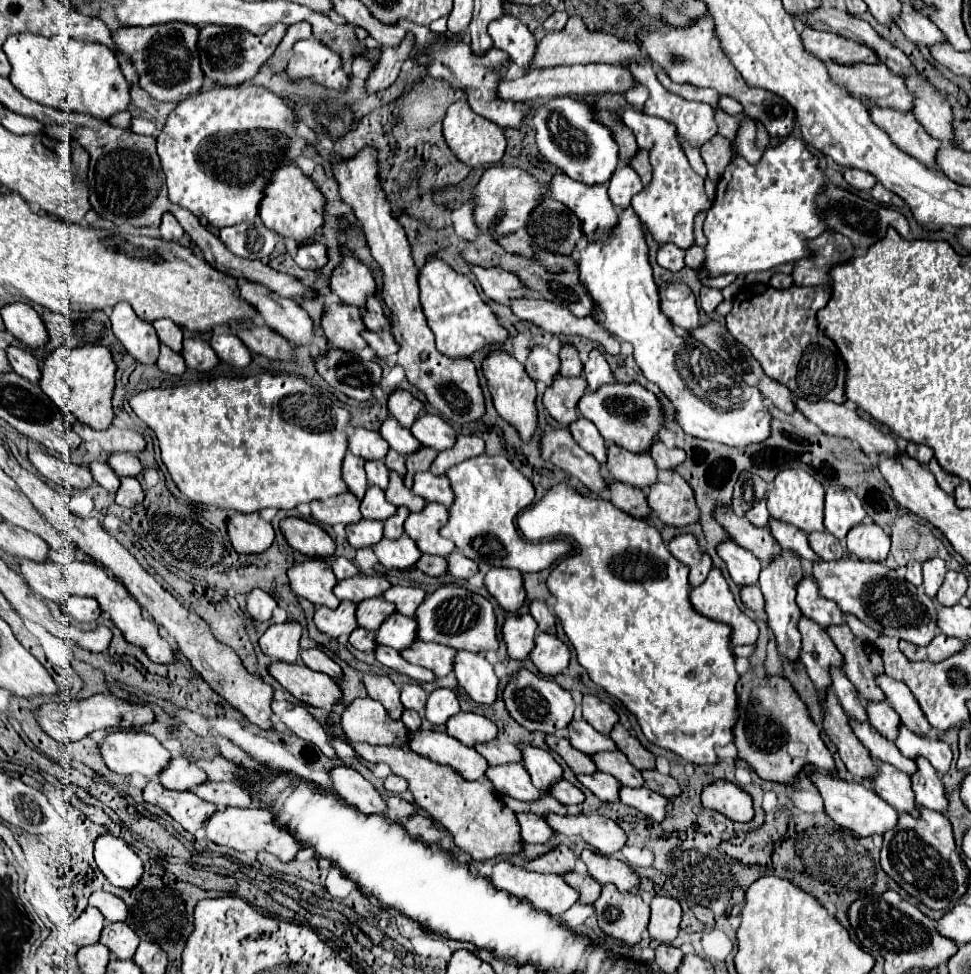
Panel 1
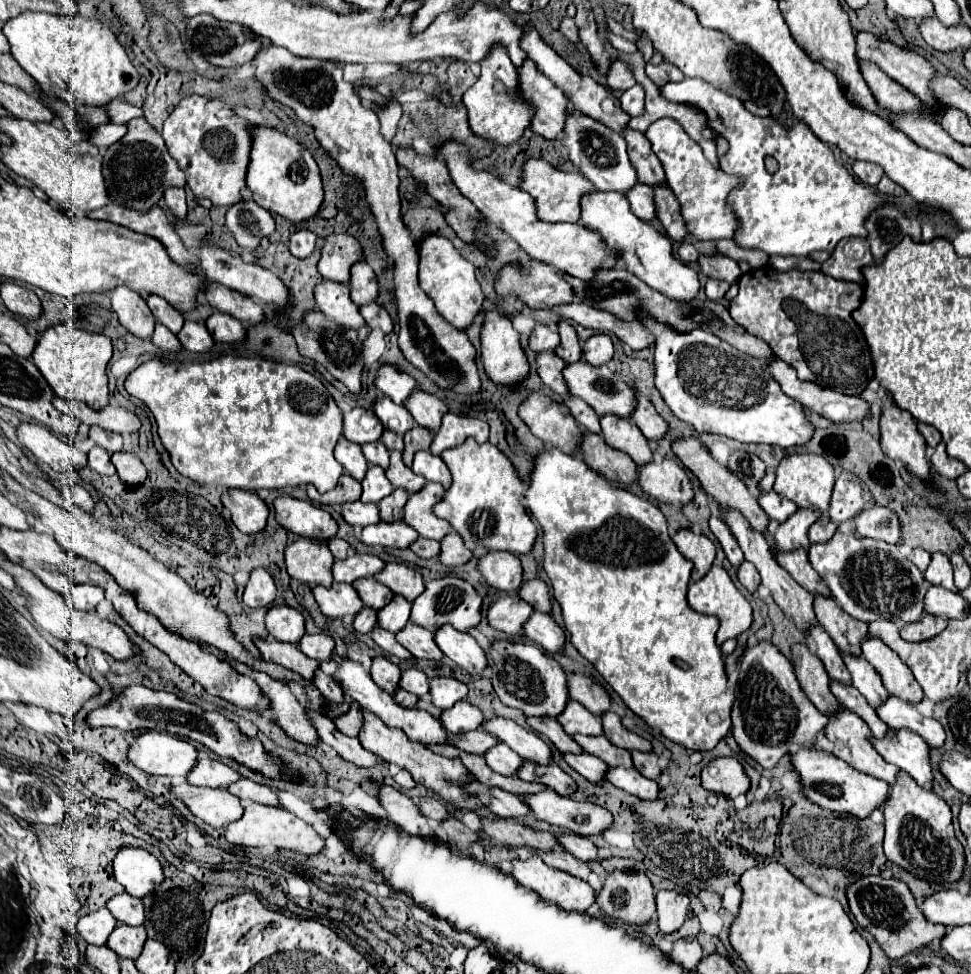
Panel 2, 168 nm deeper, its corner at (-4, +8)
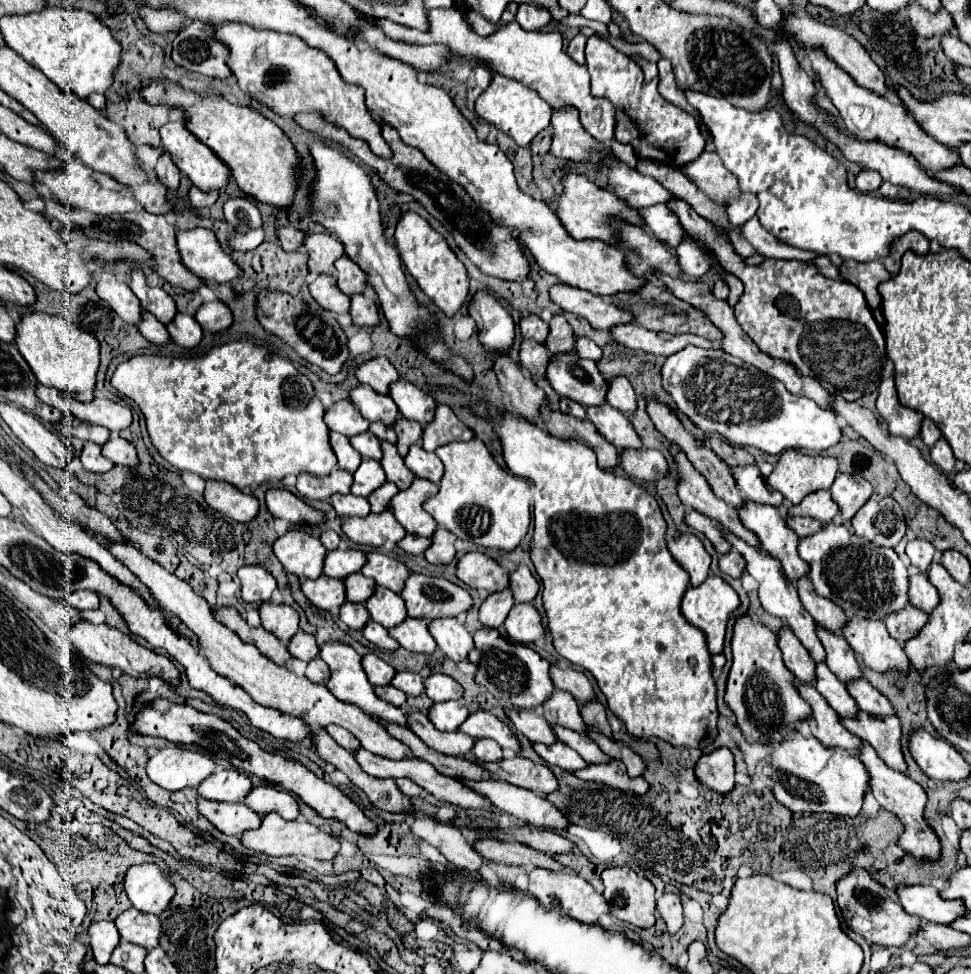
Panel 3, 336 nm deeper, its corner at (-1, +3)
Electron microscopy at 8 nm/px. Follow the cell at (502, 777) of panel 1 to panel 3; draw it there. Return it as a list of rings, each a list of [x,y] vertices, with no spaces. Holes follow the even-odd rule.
[[[488,738],[476,740],[472,752],[480,762],[500,762],[504,758],[502,748],[494,740],[488,740]]]

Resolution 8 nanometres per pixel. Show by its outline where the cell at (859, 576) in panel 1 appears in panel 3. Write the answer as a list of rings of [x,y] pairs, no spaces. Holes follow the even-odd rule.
[[[834,522],[824,524],[824,528],[820,532],[816,532],[816,536],[808,536],[808,538],[800,540],[798,554],[804,562],[810,564],[810,580],[812,580],[816,592],[820,596],[832,600],[834,604],[838,604],[850,618],[860,616],[860,618],[884,622],[884,618],[888,614],[906,608],[910,602],[908,600],[908,570],[906,570],[904,562],[898,558],[898,554],[892,548],[872,544],[872,542],[848,532],[848,528],[842,524],[834,524]]]

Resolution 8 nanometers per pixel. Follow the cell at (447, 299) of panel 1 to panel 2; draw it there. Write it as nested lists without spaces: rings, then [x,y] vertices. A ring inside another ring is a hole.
[[[423,231],[421,237],[425,239],[419,243],[419,285],[433,299],[437,311],[453,327],[465,331],[465,327],[473,321],[483,303],[483,291],[475,279],[475,269],[467,259],[459,255],[459,251],[447,237],[427,231]]]

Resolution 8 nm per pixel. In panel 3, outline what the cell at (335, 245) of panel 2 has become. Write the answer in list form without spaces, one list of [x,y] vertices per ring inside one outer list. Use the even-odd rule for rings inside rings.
[[[330,234],[306,236],[304,248],[308,250],[308,268],[312,274],[332,274],[334,262],[344,256],[344,244]]]

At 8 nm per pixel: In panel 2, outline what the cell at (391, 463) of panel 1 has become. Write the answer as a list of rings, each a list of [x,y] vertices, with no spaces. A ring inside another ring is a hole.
[[[383,431],[383,435],[381,435],[381,441],[385,443],[385,447],[389,449],[389,451],[403,451],[403,437],[401,435],[395,435],[393,431]]]

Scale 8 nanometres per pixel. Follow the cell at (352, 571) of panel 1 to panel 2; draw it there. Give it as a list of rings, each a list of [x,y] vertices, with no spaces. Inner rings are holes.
[[[333,537],[333,539],[329,539],[327,541],[327,545],[329,545],[329,549],[331,549],[331,553],[333,553],[333,557],[335,559],[345,559],[351,551],[351,547],[349,547],[349,543],[347,541],[343,541],[343,539],[339,539],[339,537]]]

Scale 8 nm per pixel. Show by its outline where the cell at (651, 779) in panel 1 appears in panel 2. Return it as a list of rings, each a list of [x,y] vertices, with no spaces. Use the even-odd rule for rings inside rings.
[[[631,751],[631,757],[633,757],[633,765],[635,769],[649,777],[649,779],[657,779],[657,775],[661,773],[659,765],[657,765],[657,755],[655,753],[643,753],[643,751]]]

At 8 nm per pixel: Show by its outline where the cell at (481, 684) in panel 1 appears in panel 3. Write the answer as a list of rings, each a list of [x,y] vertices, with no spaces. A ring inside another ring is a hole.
[[[440,618],[428,622],[428,630],[438,648],[454,662],[468,660],[468,652],[474,648],[472,636],[456,618]]]

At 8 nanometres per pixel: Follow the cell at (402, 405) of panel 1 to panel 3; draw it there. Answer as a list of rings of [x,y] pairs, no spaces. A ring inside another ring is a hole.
[[[382,356],[382,358],[374,358],[374,360],[358,366],[356,378],[360,380],[360,384],[370,386],[374,392],[388,394],[390,384],[394,384],[400,376],[398,376],[396,368],[388,362],[388,358]]]

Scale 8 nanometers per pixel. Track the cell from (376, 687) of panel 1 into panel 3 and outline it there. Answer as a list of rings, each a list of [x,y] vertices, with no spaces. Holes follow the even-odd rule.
[[[366,654],[362,658],[362,666],[364,666],[364,672],[372,686],[388,686],[396,674],[394,668],[390,664],[386,664],[384,660],[380,660],[376,654]]]

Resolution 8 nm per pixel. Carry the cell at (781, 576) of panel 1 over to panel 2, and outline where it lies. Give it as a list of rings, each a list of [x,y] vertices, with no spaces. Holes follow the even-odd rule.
[[[797,509],[795,515],[791,515],[791,519],[783,521],[777,531],[775,531],[775,545],[779,547],[779,551],[793,551],[797,547],[809,547],[809,539],[807,539],[807,529],[811,527],[811,523],[815,519],[819,519],[819,511],[803,511]]]

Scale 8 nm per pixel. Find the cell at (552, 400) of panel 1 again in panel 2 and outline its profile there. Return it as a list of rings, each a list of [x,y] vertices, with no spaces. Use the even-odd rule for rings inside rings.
[[[543,351],[543,353],[537,353],[537,373],[541,377],[541,381],[551,387],[557,395],[565,395],[567,393],[567,385],[563,381],[563,371],[565,367],[565,361],[559,359],[555,355],[555,351]]]

